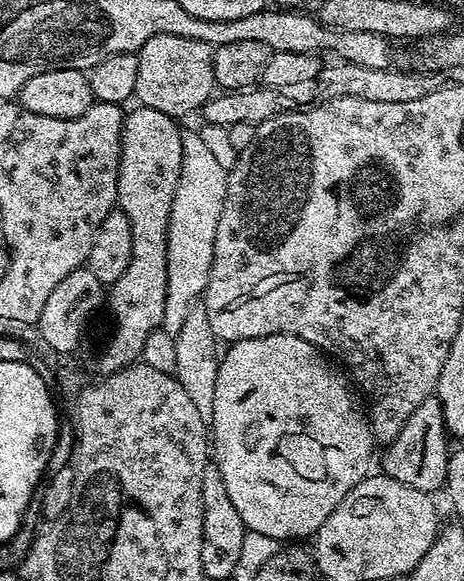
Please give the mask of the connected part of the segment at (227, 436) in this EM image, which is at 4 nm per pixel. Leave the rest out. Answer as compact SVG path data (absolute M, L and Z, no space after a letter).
M273 334L225 347L216 372L212 454L218 457L215 459L220 476L224 476L228 496L232 496L232 504L247 530L279 540L309 539L336 512L336 504L368 477L376 443L370 435L367 411L353 393L343 371L308 340Z

